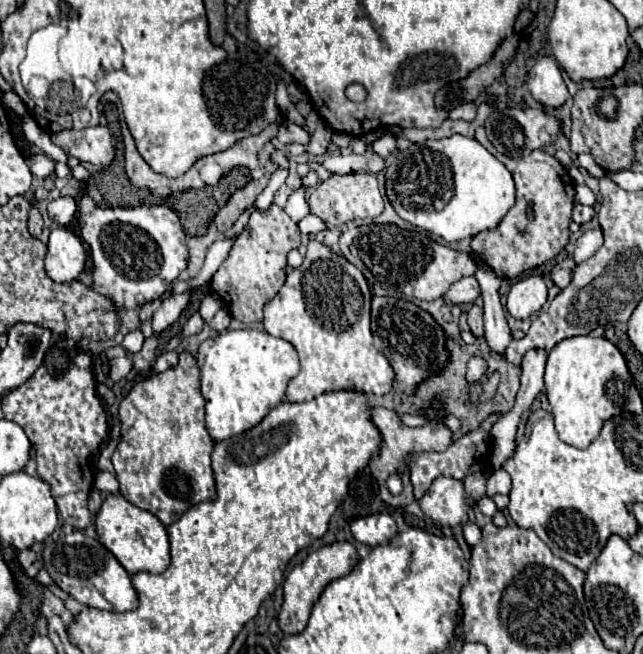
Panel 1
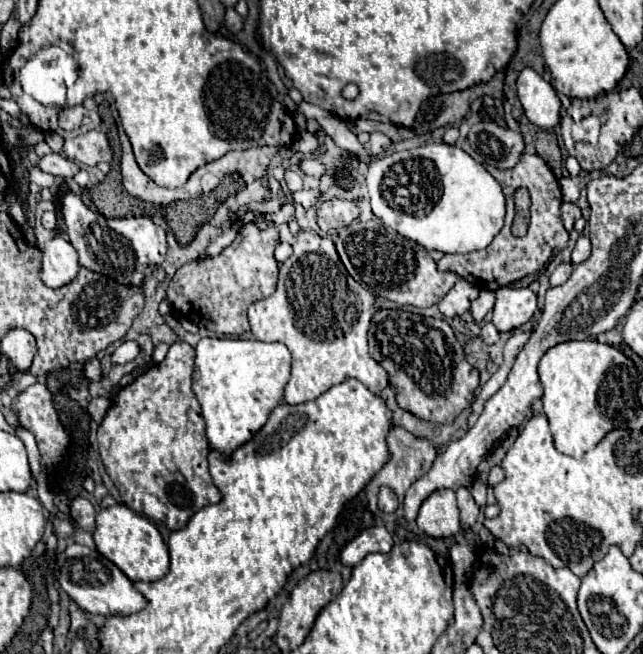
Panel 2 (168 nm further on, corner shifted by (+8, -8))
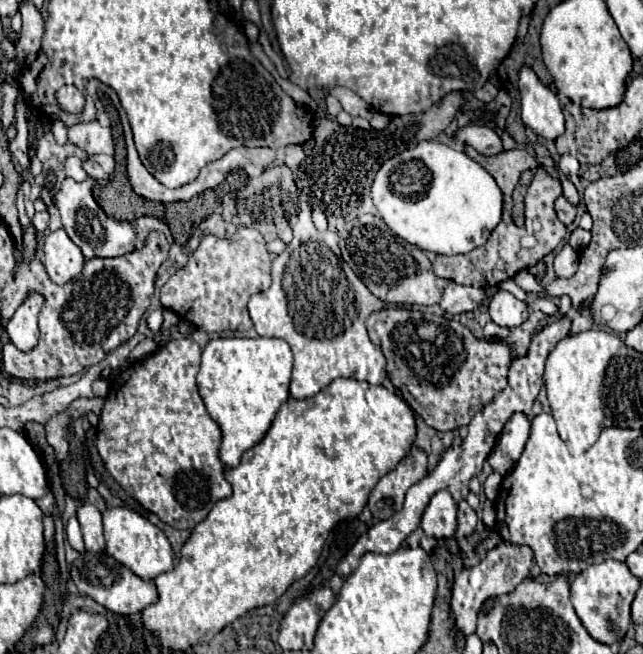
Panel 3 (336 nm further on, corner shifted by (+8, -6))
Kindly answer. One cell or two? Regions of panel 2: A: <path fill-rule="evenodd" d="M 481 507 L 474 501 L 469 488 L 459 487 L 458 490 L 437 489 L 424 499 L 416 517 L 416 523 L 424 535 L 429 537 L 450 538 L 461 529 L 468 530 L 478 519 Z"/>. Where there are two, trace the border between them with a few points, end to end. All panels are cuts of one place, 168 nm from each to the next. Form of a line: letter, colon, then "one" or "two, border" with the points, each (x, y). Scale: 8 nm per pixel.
A: two, border (455, 491), (456, 505), (462, 528)

